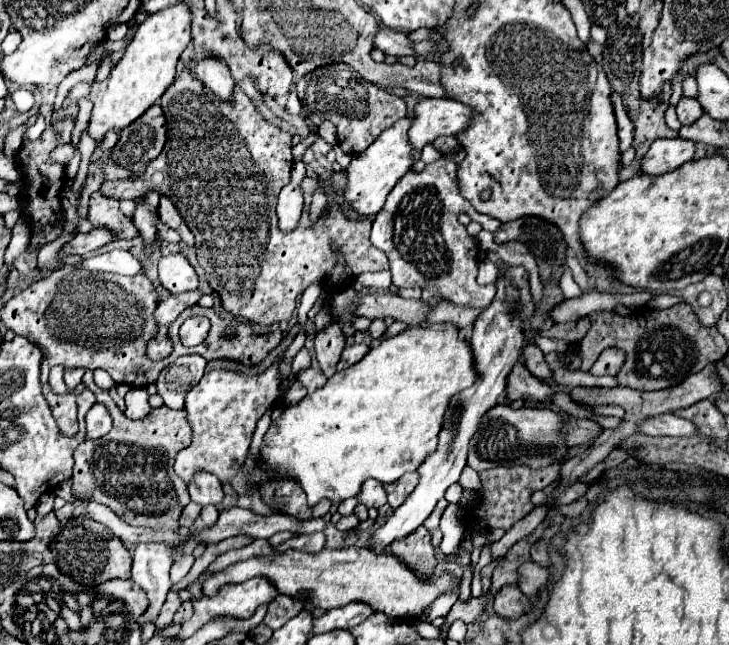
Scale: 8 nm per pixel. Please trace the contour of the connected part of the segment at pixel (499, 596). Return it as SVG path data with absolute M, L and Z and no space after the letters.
M502 586L494 596L494 612L504 618L516 618L530 608L530 600L516 586Z

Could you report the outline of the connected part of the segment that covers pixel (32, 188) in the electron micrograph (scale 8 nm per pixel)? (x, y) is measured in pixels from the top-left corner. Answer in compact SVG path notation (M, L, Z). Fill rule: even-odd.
M62 118L60 122L52 124L52 130L44 130L44 134L42 134L38 140L24 140L22 146L20 146L20 150L18 150L18 154L16 154L16 162L18 162L20 172L22 172L22 192L20 192L20 200L22 200L22 202L20 202L20 204L22 204L20 210L22 210L22 216L24 216L22 220L26 222L30 236L40 234L40 232L44 234L44 242L38 244L34 252L26 250L26 252L22 252L22 254L14 260L14 268L16 268L22 276L30 274L30 272L38 266L38 260L36 260L36 258L38 258L40 246L44 246L44 244L48 244L48 242L52 242L52 240L56 240L58 234L60 234L62 228L64 228L66 218L62 216L62 202L60 202L60 196L58 196L62 186L48 186L48 184L54 182L54 180L64 180L64 166L58 164L58 162L54 162L54 160L50 160L50 152L52 152L56 146L70 142L70 130L72 130L72 128L74 128L74 120L72 120L72 118ZM56 126L62 130L62 138L56 138L56 136L54 136Z

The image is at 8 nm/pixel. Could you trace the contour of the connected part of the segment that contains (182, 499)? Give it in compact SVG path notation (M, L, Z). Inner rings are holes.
M90 370L84 374L82 382L90 392L94 392L96 400L108 408L114 424L104 438L86 440L76 448L74 476L70 480L72 494L80 500L94 500L108 506L130 526L178 530L178 518L182 508L190 502L190 496L186 482L172 470L172 462L176 454L192 442L186 412L162 406L150 410L142 420L130 420L120 412L110 394L94 384Z

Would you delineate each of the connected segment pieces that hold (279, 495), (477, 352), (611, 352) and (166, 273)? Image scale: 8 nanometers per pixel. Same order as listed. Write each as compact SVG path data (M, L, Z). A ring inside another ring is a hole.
M280 480L280 482L266 482L262 484L262 500L280 514L294 516L298 520L308 520L308 518L322 518L330 512L330 502L322 500L318 506L308 508L306 504L306 494L302 492L300 486L292 480Z
M508 266L508 274L506 278L520 288L520 304L522 304L522 316L512 316L510 314L510 306L506 304L504 298L504 286L506 282L500 280L498 282L498 292L494 302L482 312L482 316L476 320L474 324L474 334L470 340L472 346L472 354L474 354L474 362L476 362L476 374L480 374L480 378L468 388L462 390L460 394L452 396L448 402L448 410L444 414L444 426L440 428L438 434L438 448L420 464L418 474L420 474L420 482L418 486L412 490L412 494L404 500L402 506L398 506L394 510L394 514L386 520L386 524L382 524L380 528L376 528L370 536L370 550L376 554L386 552L386 548L394 542L400 540L408 534L412 534L412 530L416 530L418 526L424 524L424 520L430 516L430 512L434 510L436 502L440 498L444 498L444 492L450 484L458 482L462 468L466 466L466 456L468 456L468 442L470 438L476 434L478 424L482 420L482 414L486 414L492 406L496 406L500 402L500 398L504 396L506 390L506 378L512 370L512 366L516 364L516 360L520 358L520 348L526 342L526 336L522 332L522 318L528 318L534 312L534 304L532 304L532 296L530 296L530 286L528 286L528 272L522 266Z
M608 348L600 354L596 364L592 366L590 374L604 376L604 374L616 374L618 372L618 348Z
M182 252L162 256L158 264L158 272L162 286L170 290L170 294L180 294L198 288L198 274Z

